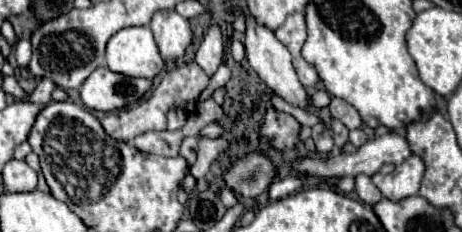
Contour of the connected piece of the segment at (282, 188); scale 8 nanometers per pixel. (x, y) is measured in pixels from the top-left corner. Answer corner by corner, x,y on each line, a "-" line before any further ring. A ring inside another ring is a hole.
285,178
285,180
275,180
269,188
267,188
267,194
269,194
269,200
279,200
279,198
285,198
289,194
293,194
295,190
299,190
303,184
301,178

